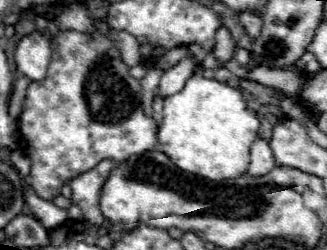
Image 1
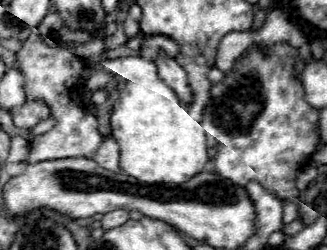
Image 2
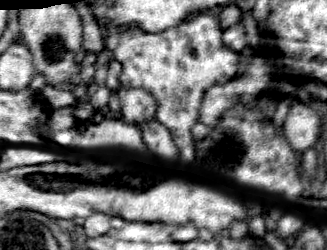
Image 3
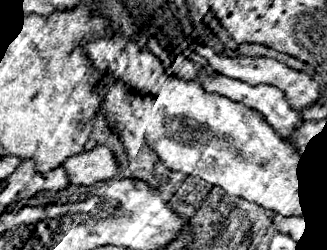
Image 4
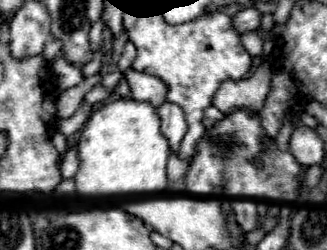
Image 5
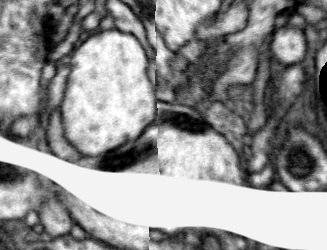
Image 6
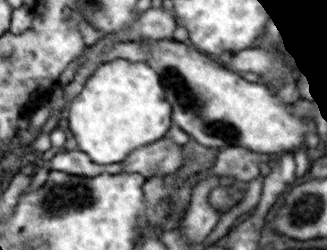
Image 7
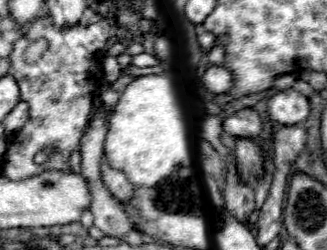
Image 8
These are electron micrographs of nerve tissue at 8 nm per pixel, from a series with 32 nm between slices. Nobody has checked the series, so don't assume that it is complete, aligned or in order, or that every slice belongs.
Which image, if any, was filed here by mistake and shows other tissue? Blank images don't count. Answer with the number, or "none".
4

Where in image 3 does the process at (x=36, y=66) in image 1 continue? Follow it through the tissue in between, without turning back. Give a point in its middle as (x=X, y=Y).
(x=302, y=127)

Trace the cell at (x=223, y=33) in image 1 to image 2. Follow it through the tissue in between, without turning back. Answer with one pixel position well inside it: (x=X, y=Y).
(x=132, y=27)

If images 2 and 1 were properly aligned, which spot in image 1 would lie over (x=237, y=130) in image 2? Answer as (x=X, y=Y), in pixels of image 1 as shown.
(x=105, y=117)

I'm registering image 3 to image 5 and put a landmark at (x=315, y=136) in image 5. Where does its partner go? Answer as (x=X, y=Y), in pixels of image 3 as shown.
(x=309, y=114)

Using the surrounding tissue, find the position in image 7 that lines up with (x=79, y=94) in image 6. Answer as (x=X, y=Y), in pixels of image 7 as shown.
(x=103, y=86)

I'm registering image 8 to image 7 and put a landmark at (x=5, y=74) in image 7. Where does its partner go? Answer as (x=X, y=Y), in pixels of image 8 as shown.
(x=55, y=68)

